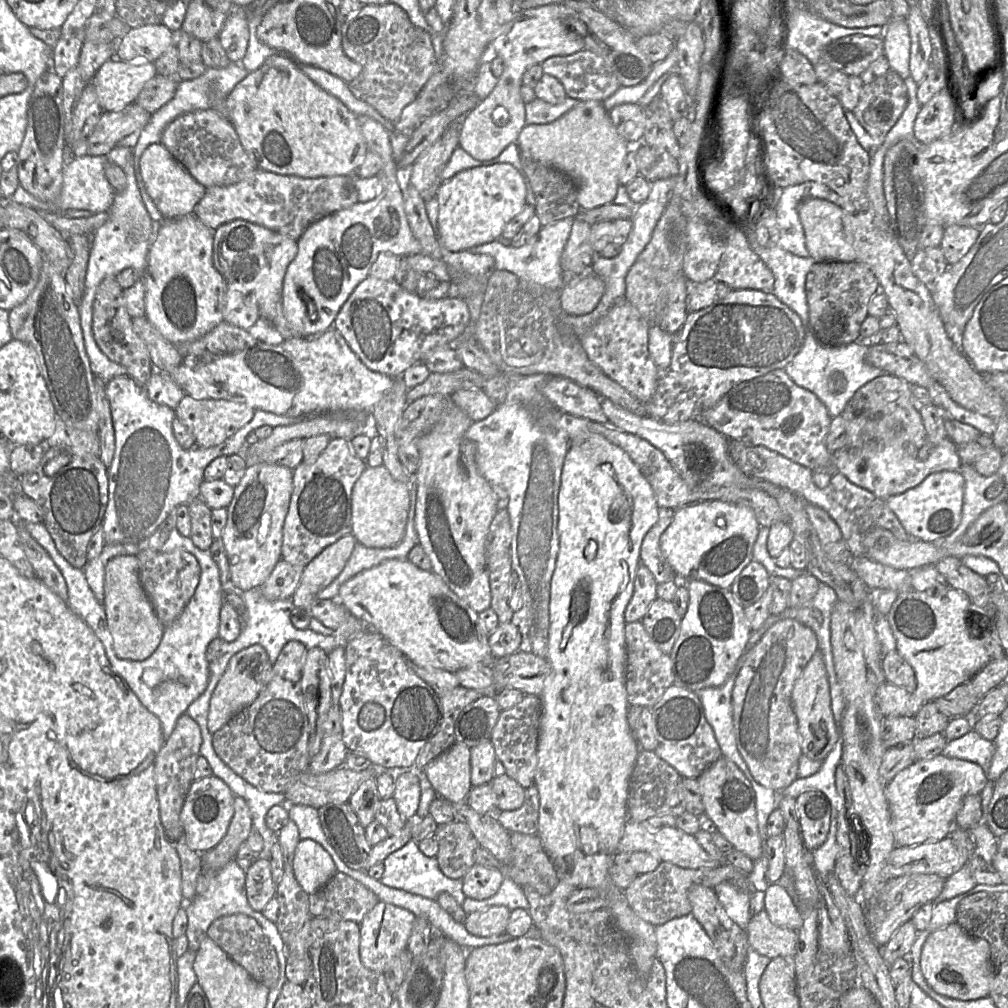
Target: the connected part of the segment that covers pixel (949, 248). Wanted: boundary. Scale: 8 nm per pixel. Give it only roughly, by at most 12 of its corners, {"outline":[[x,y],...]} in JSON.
{"outline":[[945,227],[940,248],[947,264],[974,244],[977,227]]}

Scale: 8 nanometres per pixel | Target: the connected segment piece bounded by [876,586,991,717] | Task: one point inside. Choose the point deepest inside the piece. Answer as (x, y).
(931, 629)

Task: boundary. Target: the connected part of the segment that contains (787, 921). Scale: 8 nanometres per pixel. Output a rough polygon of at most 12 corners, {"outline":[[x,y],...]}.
{"outline":[[778,883],[764,893],[764,911],[777,926],[798,931],[803,918]]}

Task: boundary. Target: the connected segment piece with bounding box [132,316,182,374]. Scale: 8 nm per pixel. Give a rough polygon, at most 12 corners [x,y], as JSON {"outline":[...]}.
{"outline":[[146,316],[132,318],[154,368],[170,374],[181,363],[176,345]]}

